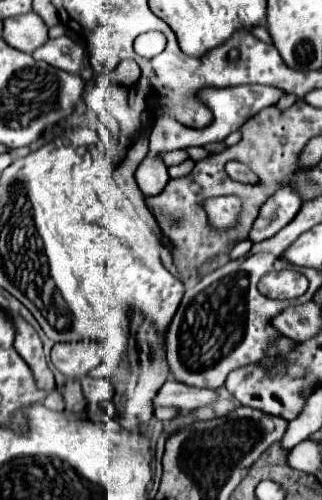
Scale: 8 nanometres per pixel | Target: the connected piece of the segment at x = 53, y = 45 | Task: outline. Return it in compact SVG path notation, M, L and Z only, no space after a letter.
M61 36L61 38L55 38L55 40L47 40L31 56L51 64L53 68L61 68L65 72L77 74L81 70L83 48L77 46L73 40L69 40L67 36Z

